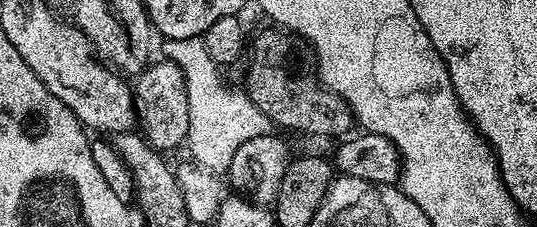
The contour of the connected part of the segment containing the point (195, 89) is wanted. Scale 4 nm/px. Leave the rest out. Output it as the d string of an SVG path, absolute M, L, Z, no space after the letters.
M202 38L163 39L162 58L173 61L185 77L185 89L189 101L189 133L186 146L191 147L190 158L206 171L227 173L231 170L233 153L253 137L266 135L272 130L270 119L253 105L246 90L222 87L219 84L220 68L209 57Z

